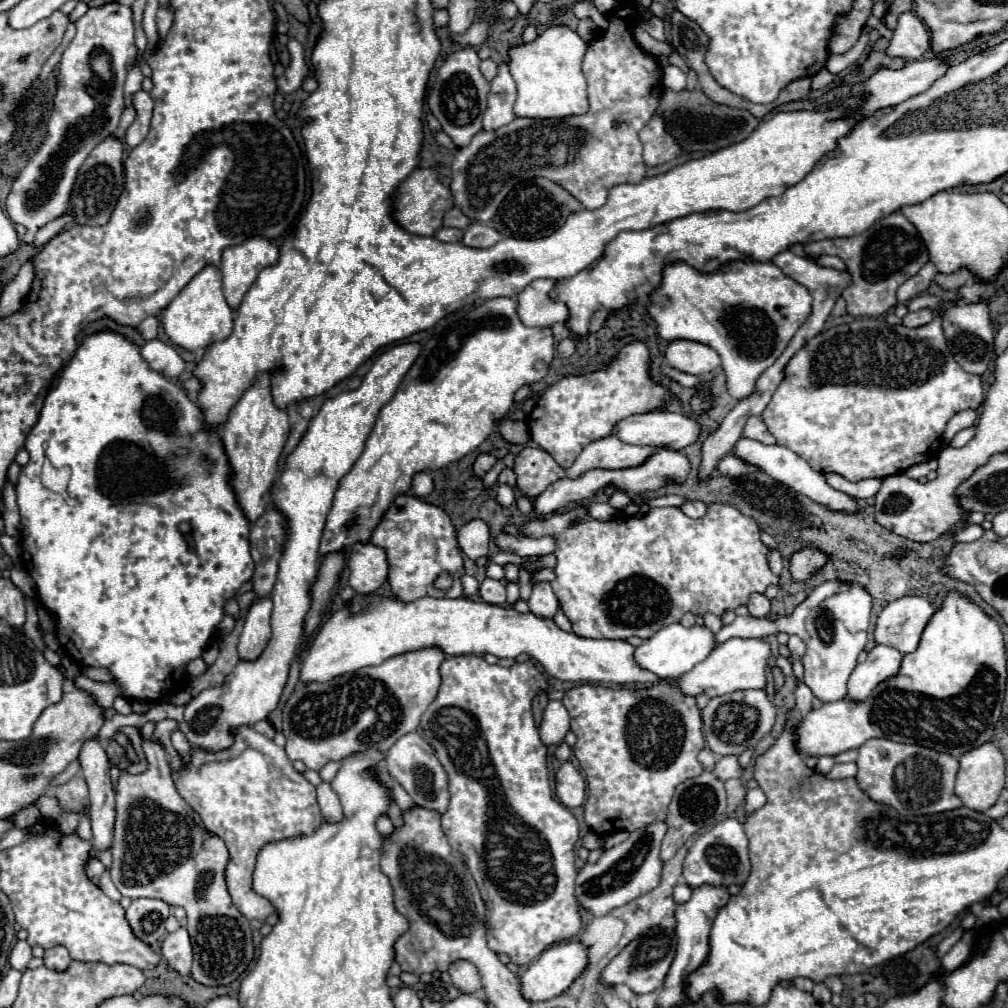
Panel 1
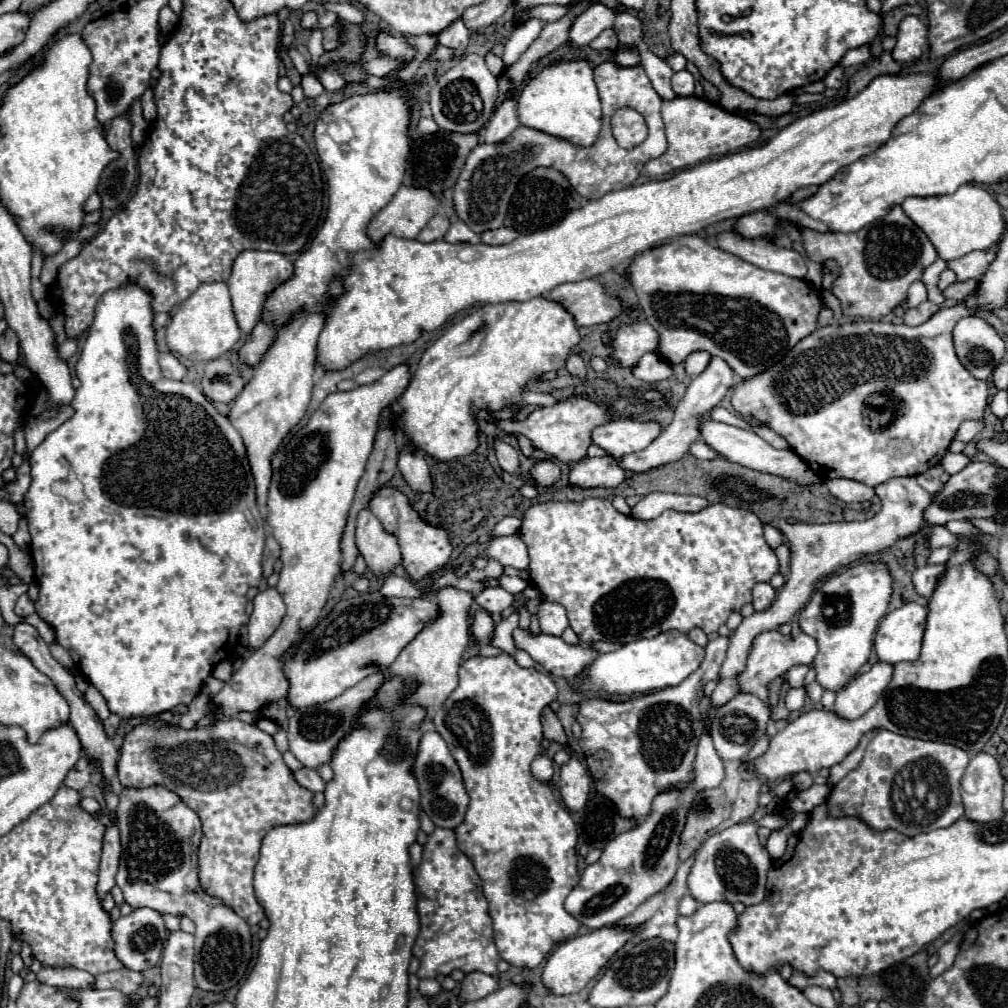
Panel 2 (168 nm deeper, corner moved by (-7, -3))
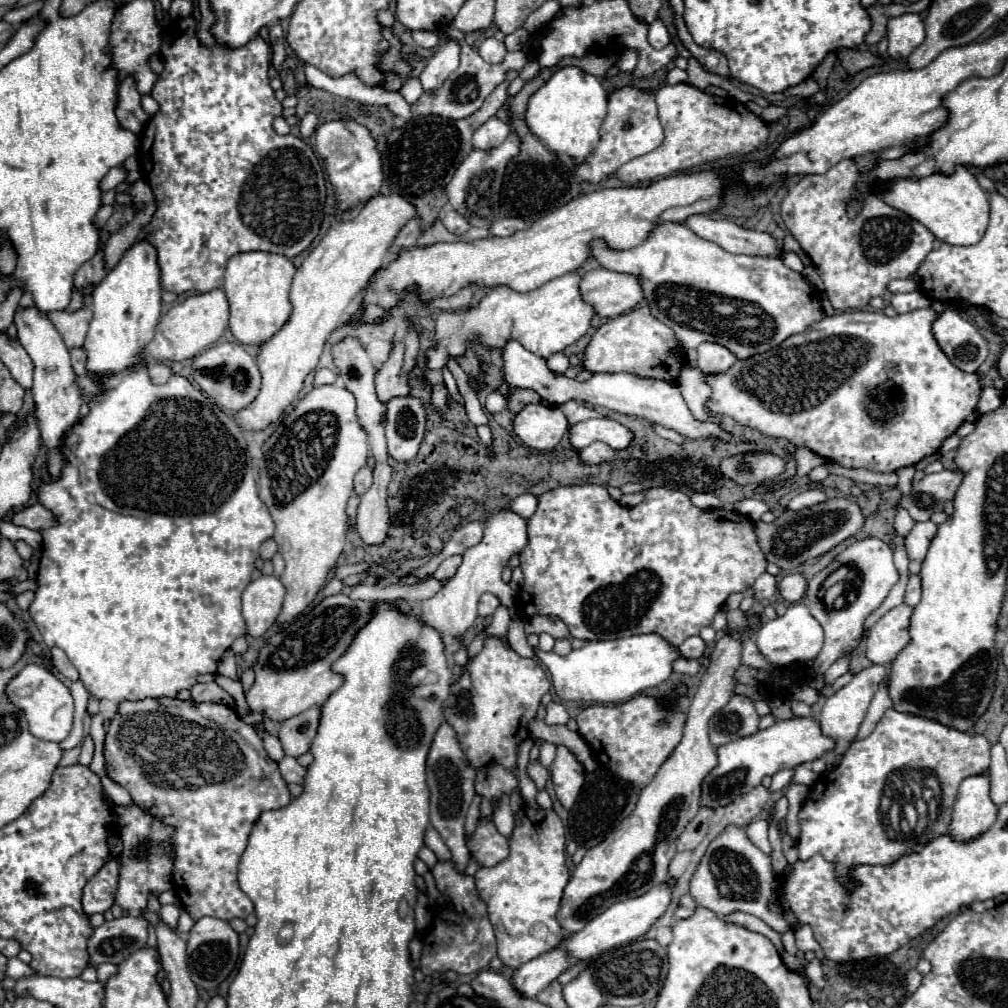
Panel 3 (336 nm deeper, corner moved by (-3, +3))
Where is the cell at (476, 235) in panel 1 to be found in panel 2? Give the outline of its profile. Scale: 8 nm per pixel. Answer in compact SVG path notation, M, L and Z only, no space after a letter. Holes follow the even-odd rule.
M499 227L495 231L481 233L481 243L487 243L487 245L503 245L503 243L511 243L515 237L517 237L517 233L513 229Z

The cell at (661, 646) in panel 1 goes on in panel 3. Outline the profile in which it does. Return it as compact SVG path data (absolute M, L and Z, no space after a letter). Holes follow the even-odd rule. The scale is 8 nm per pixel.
M633 635L615 641L591 641L581 649L573 649L561 657L553 651L535 651L537 657L547 665L553 687L563 701L585 701L585 703L623 703L639 695L649 687L657 687L667 681L673 673L673 661L679 657L677 649L669 645L661 635Z

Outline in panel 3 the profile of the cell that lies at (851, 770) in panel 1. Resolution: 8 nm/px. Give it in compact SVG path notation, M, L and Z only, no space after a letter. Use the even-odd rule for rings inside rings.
M803 765L795 769L795 775L791 779L791 783L803 783L803 785L813 785L815 781L817 781L817 775L811 769L803 767Z

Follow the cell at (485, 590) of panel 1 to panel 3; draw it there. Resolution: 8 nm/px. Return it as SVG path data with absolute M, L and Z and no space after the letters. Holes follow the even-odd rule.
M485 593L485 595L479 599L479 615L481 615L481 617L493 615L493 611L497 609L497 605L499 605L499 599L497 599L493 593Z

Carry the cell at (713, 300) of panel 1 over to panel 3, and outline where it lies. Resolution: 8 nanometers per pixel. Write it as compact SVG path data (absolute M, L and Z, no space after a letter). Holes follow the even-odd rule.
M659 223L651 235L633 249L611 249L601 239L591 241L589 249L601 267L639 277L651 313L675 331L683 351L693 349L703 341L713 341L725 345L737 355L737 359L747 359L751 355L765 353L775 345L781 345L787 337L803 333L807 327L823 319L819 291L809 285L801 273L785 267L779 257L729 253L717 243L699 239L683 223Z

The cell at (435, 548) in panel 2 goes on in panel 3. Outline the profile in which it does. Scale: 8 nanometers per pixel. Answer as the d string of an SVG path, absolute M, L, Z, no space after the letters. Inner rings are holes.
M365 465L357 471L355 475L355 493L357 495L363 495L369 487L371 487L371 481L373 481L373 475L371 475L371 467Z

